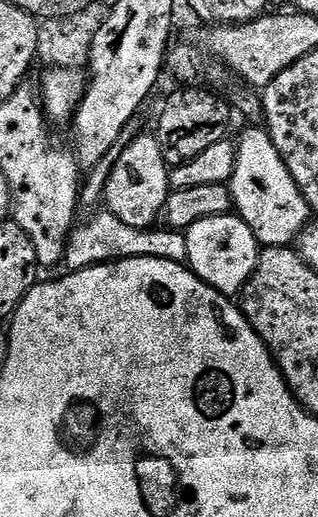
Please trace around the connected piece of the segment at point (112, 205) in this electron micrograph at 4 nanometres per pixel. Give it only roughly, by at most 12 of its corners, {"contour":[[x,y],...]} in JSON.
{"contour":[[155,136],[119,150],[103,204],[122,223],[161,220],[170,167]]}

